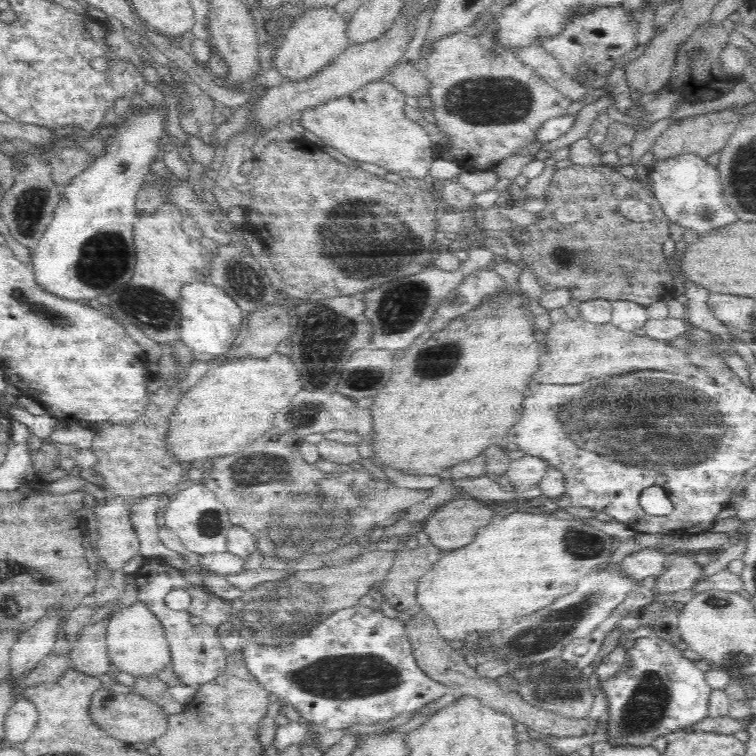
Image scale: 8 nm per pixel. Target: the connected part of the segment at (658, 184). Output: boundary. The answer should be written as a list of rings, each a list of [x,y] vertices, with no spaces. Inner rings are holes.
[[[683,154],[666,160],[655,160],[648,175],[655,199],[660,202],[666,218],[674,224],[696,230],[696,234],[702,237],[712,230],[720,230],[722,226],[738,222],[738,216],[722,198],[724,188],[718,168],[710,166],[705,157]]]

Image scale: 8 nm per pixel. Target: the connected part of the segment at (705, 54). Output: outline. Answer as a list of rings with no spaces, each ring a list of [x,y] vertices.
[[[711,21],[698,26],[692,36],[684,42],[676,57],[676,66],[670,76],[671,89],[682,92],[683,102],[697,103],[717,99],[726,95],[737,83],[744,81],[742,76],[730,76],[721,71],[720,54],[730,44],[730,32],[722,24],[713,25]]]

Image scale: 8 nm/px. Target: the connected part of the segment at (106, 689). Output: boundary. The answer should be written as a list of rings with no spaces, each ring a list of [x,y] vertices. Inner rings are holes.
[[[102,685],[94,692],[90,700],[90,715],[93,722],[109,736],[132,745],[148,745],[155,739],[164,737],[169,728],[169,716],[162,709],[162,703],[148,700],[136,692],[122,693],[111,686]]]

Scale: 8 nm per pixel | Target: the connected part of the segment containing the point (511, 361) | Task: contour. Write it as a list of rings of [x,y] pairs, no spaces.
[[[508,291],[500,292],[496,296],[487,299],[478,309],[450,320],[448,326],[434,332],[424,346],[416,344],[410,350],[407,349],[392,365],[392,374],[388,384],[373,398],[373,403],[370,406],[373,422],[373,443],[371,444],[372,452],[374,452],[373,462],[376,465],[385,464],[406,474],[436,476],[446,468],[452,468],[460,462],[478,456],[489,446],[503,444],[506,441],[508,430],[520,418],[520,408],[522,408],[522,402],[524,402],[524,396],[526,396],[524,392],[528,392],[526,386],[532,382],[532,374],[540,368],[540,344],[534,340],[532,320],[534,318],[527,299],[521,293],[519,295],[510,295]]]

